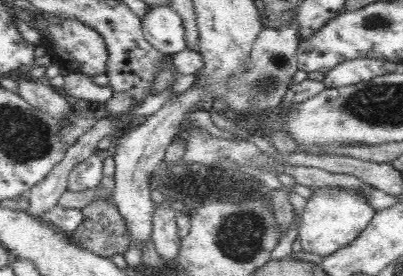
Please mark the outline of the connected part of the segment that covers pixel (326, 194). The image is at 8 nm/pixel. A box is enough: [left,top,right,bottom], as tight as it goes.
[298,187,377,259]

